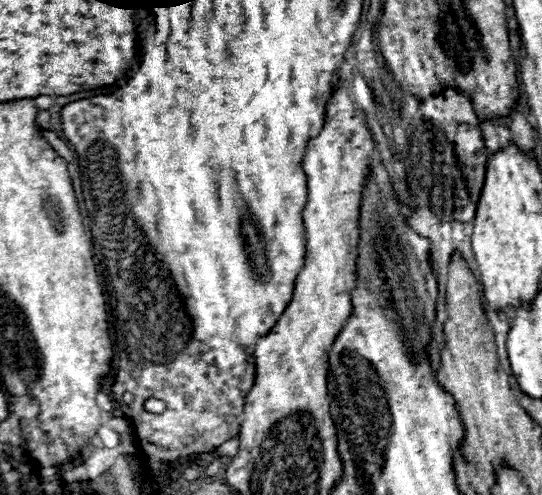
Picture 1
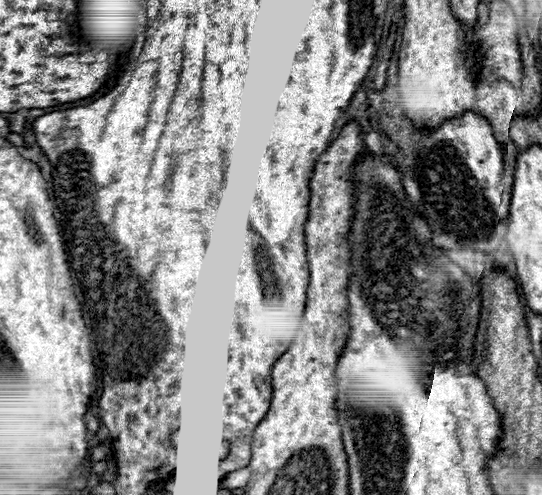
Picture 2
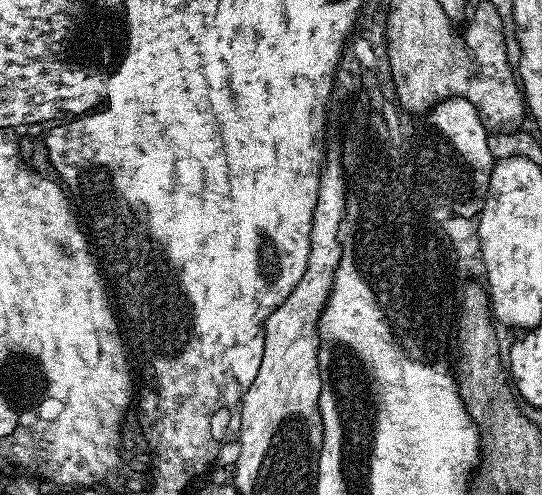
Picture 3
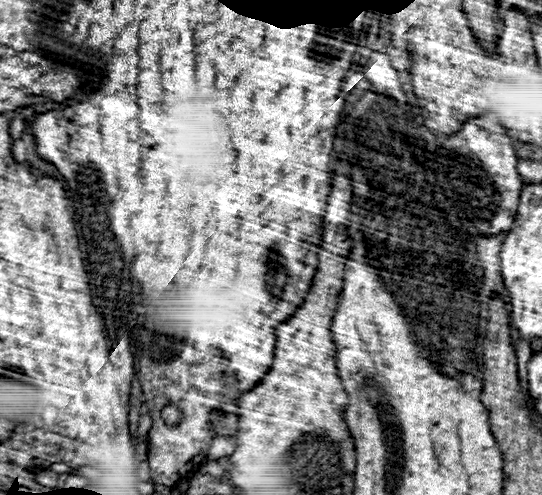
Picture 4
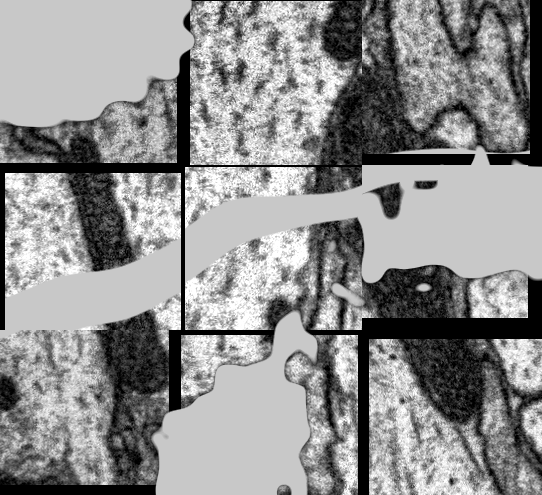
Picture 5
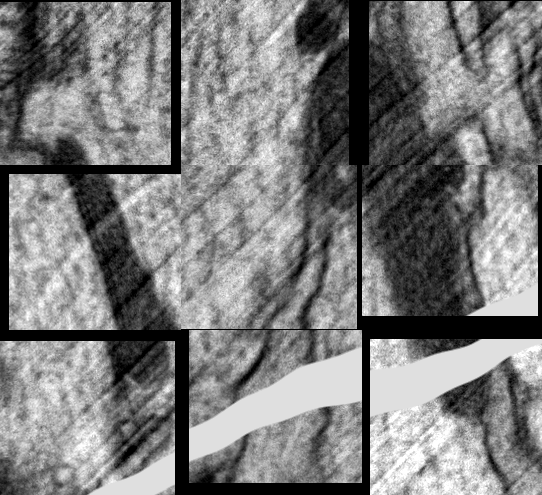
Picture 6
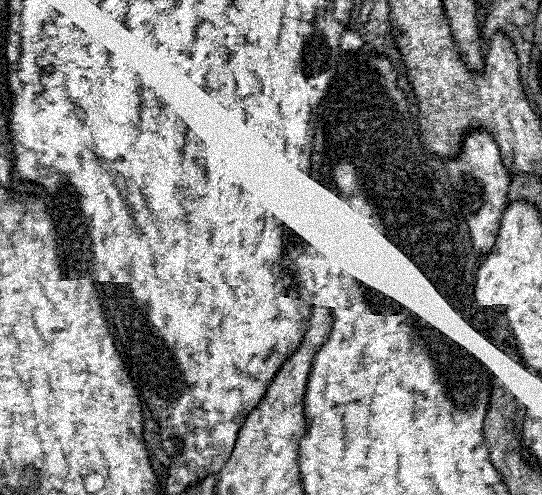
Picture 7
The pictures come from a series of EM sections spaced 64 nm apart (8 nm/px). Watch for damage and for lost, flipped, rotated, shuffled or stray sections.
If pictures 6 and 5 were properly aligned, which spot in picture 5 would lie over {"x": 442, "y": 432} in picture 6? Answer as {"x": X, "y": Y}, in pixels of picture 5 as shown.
{"x": 445, "y": 440}

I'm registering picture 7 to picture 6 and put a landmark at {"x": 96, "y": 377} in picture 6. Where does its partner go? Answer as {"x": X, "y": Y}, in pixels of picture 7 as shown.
{"x": 115, "y": 392}

